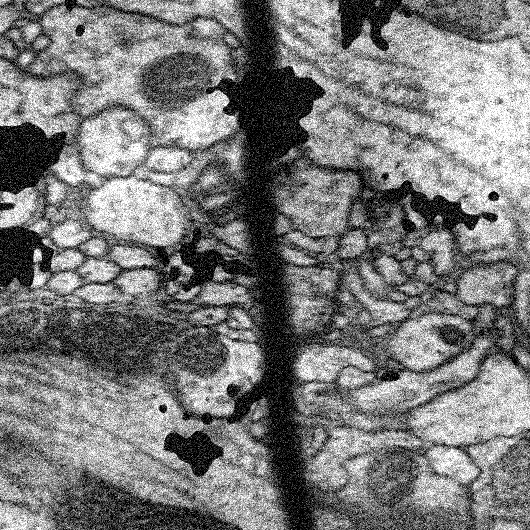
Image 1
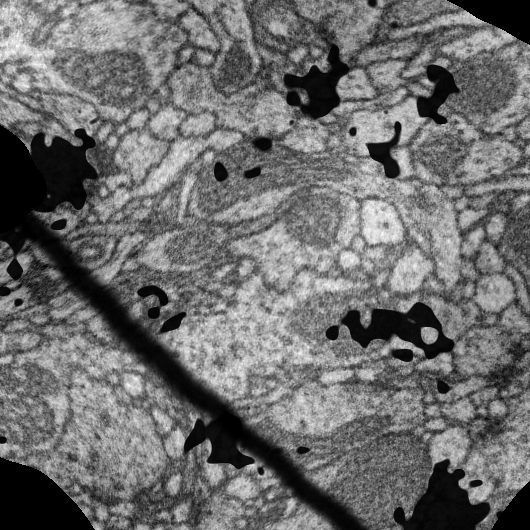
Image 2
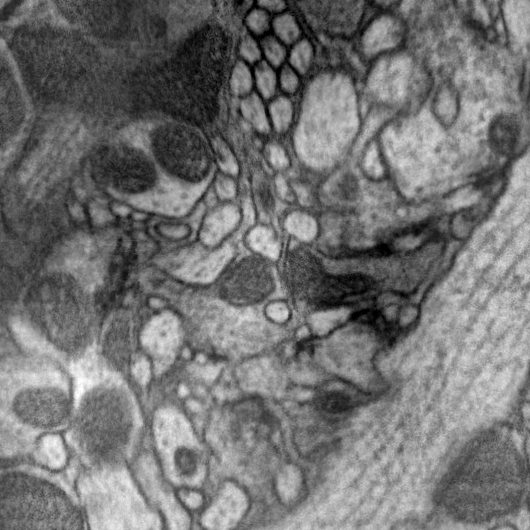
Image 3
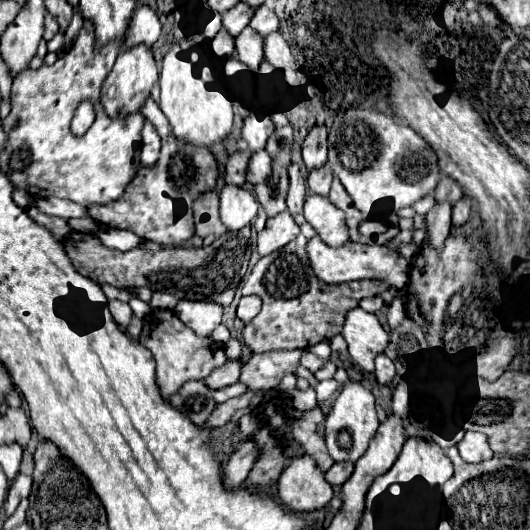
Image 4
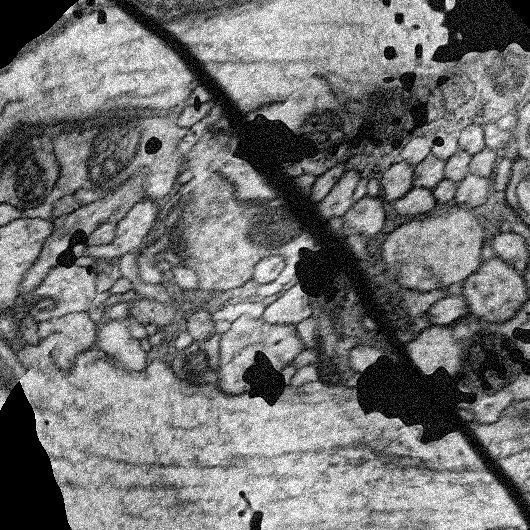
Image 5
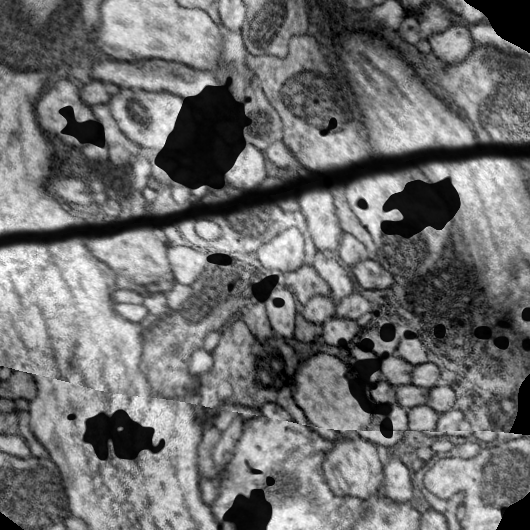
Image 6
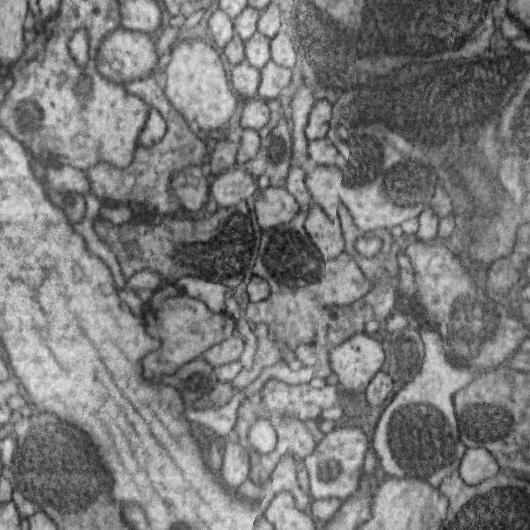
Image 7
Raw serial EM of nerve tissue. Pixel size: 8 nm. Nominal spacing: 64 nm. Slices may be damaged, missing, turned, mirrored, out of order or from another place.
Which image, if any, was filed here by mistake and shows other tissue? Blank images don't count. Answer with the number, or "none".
2

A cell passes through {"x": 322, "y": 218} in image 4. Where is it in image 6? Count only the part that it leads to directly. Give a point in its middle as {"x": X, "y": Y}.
{"x": 315, "y": 202}

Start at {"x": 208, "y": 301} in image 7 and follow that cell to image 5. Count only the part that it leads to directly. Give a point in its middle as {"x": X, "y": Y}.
{"x": 290, "y": 307}

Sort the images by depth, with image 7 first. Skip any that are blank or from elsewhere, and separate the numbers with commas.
7, 3, 4, 6, 1, 5

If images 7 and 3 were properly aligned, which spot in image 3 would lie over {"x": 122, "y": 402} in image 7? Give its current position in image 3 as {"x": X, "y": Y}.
{"x": 416, "y": 415}

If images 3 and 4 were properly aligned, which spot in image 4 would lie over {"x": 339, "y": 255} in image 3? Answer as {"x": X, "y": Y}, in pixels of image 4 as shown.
{"x": 194, "y": 245}

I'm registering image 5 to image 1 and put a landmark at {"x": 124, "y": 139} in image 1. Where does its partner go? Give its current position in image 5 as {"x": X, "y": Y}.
{"x": 493, "y": 302}

